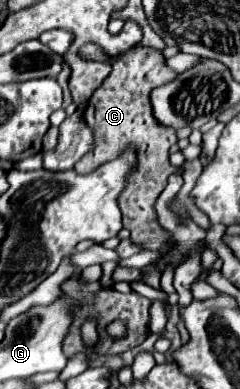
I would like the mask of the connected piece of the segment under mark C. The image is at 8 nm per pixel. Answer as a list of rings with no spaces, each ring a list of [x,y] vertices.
[[[85,44],[79,50],[79,56],[85,60],[109,60],[111,74],[109,78],[95,90],[85,110],[85,122],[93,130],[93,150],[87,152],[77,164],[75,170],[79,174],[91,174],[101,164],[119,158],[125,148],[135,150],[135,168],[131,168],[127,176],[127,186],[119,194],[119,208],[123,214],[123,226],[131,232],[131,242],[143,250],[161,250],[169,240],[171,234],[157,222],[155,214],[155,200],[167,186],[167,178],[171,174],[183,174],[183,166],[171,166],[169,162],[169,148],[177,142],[175,130],[163,126],[153,116],[151,108],[151,90],[167,84],[169,80],[177,78],[177,72],[165,68],[165,56],[161,50],[153,50],[149,46],[133,46],[119,56],[105,56],[103,48],[97,44]]]

